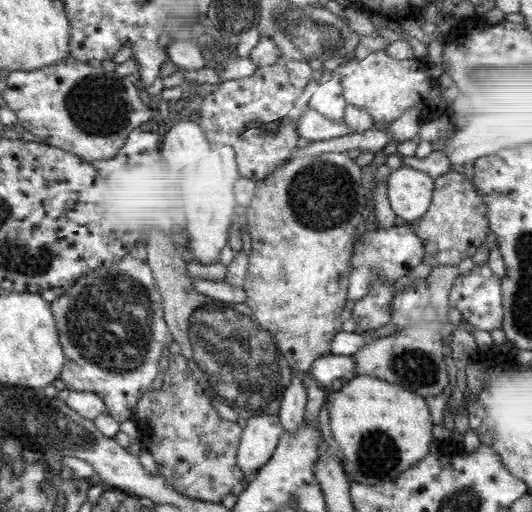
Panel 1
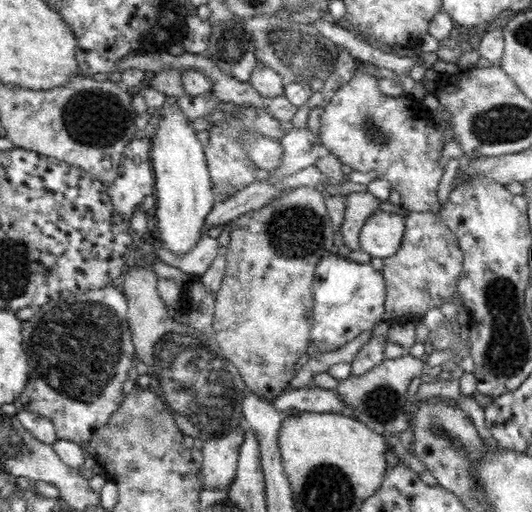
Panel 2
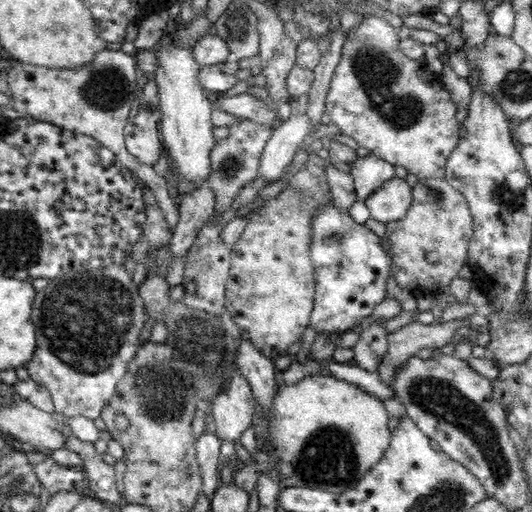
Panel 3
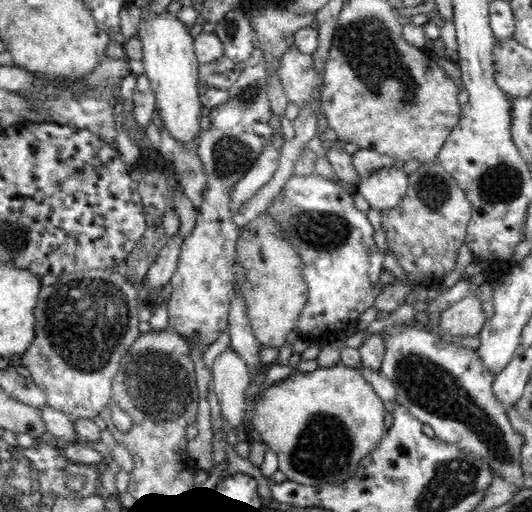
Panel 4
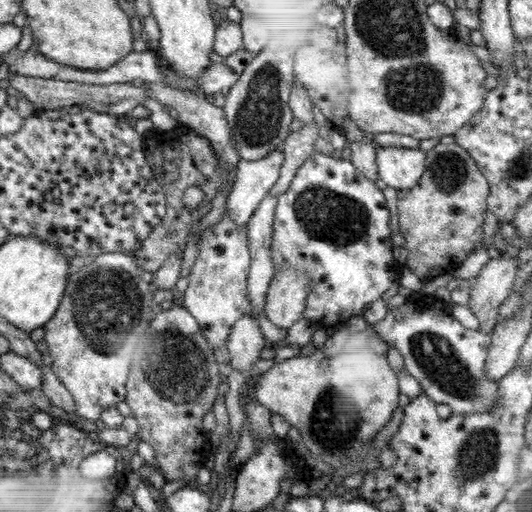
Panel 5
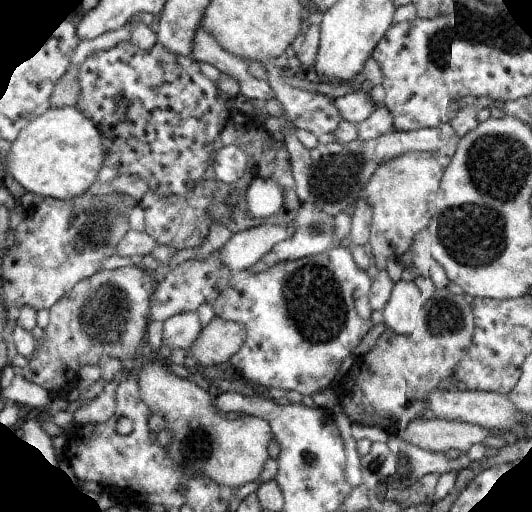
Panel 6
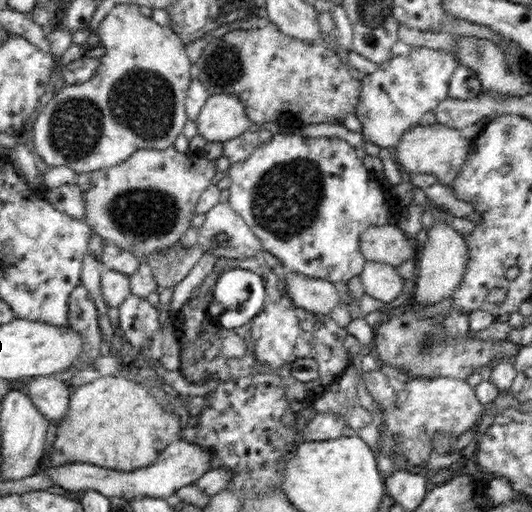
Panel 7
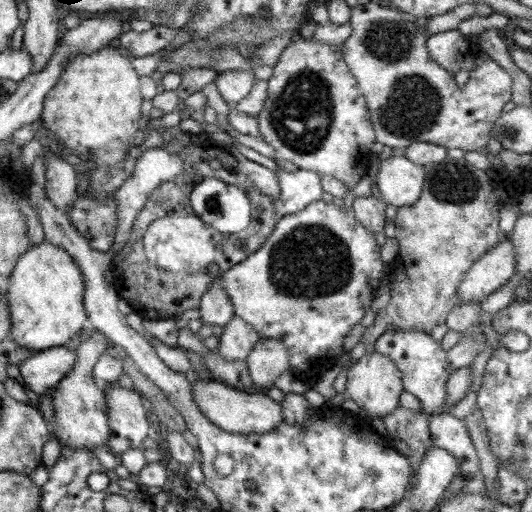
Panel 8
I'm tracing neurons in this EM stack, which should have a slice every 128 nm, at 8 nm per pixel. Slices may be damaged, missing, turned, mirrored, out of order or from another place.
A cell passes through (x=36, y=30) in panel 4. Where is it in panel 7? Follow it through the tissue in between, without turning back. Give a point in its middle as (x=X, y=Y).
(x=114, y=423)

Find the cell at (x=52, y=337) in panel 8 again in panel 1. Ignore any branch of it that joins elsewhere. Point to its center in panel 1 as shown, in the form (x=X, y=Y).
(x=15, y=333)

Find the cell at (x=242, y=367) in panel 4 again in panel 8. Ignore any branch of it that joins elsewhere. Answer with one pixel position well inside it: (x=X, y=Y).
(x=239, y=339)

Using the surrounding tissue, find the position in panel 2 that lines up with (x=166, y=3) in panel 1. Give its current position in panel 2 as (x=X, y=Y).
(x=165, y=20)

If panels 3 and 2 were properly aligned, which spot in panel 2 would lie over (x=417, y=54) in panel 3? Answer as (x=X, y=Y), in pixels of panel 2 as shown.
(x=411, y=86)

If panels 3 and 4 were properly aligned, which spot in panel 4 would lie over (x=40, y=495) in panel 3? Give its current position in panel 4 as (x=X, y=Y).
(x=41, y=492)

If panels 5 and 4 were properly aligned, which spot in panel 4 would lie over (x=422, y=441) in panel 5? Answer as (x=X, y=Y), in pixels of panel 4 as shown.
(x=403, y=459)

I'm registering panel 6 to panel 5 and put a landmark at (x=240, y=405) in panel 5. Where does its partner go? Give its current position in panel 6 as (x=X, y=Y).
(x=130, y=387)

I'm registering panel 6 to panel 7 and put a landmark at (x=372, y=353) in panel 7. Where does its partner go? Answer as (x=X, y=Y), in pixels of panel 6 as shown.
(x=133, y=265)

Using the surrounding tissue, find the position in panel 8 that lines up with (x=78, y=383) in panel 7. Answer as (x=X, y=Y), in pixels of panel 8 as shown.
(x=130, y=48)

